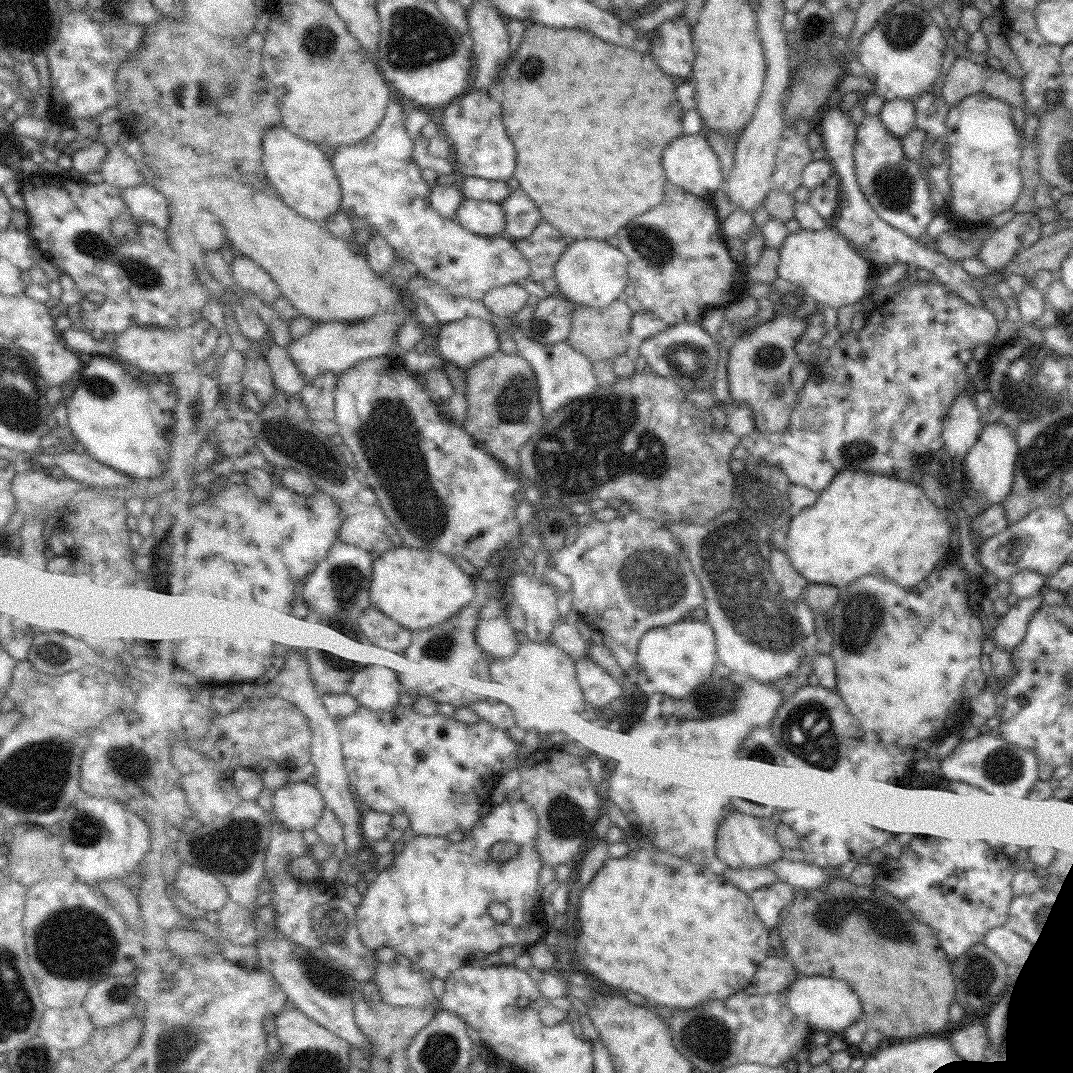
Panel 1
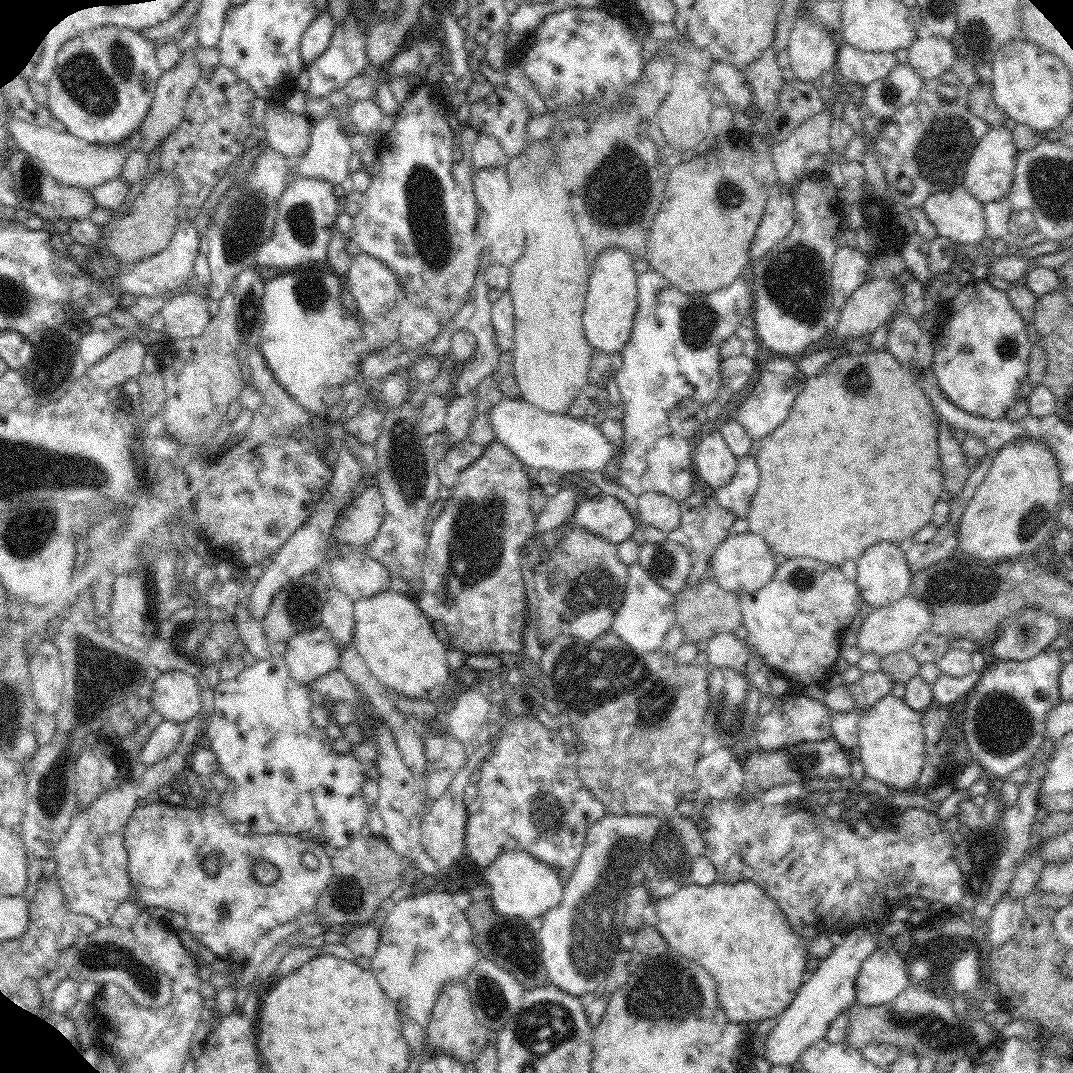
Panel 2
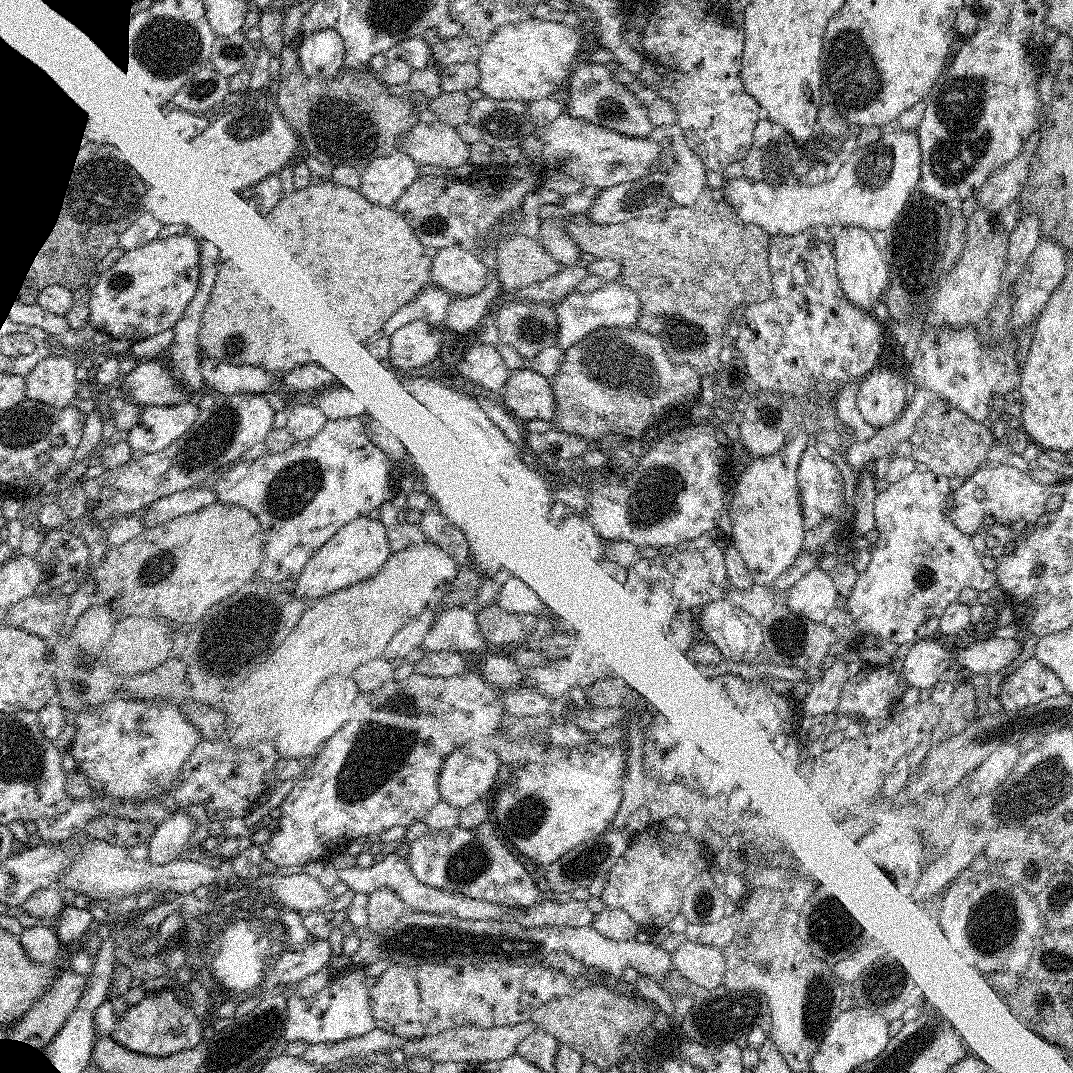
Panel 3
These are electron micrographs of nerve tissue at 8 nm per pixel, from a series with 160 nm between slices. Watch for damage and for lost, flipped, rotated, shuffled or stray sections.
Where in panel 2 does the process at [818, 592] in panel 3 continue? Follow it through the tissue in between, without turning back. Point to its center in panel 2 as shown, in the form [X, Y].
[311, 656]

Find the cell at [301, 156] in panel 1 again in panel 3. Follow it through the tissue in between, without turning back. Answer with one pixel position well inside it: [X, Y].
[356, 550]

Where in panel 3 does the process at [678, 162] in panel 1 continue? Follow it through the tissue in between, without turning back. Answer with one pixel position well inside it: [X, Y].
[385, 177]

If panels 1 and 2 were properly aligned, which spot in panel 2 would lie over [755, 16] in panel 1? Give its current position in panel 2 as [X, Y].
[1039, 508]

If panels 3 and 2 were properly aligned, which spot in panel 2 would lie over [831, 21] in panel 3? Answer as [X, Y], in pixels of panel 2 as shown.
[731, 1001]

